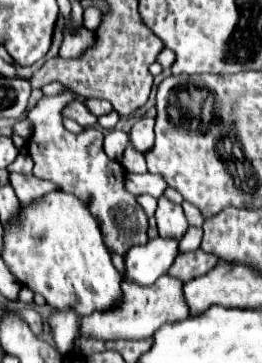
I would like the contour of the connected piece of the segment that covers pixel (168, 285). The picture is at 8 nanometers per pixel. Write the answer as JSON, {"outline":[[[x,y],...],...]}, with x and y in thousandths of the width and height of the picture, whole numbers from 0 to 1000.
{"outline":[[[618,758],[588,791],[527,791],[519,780],[466,774],[466,835],[458,846],[405,857],[405,862],[359,862],[305,879],[305,923],[313,928],[359,928],[359,934],[557,934],[580,928],[626,890],[664,890],[687,879],[710,879],[725,868],[718,835],[702,829],[702,780],[687,769],[664,769],[649,758]]]}

